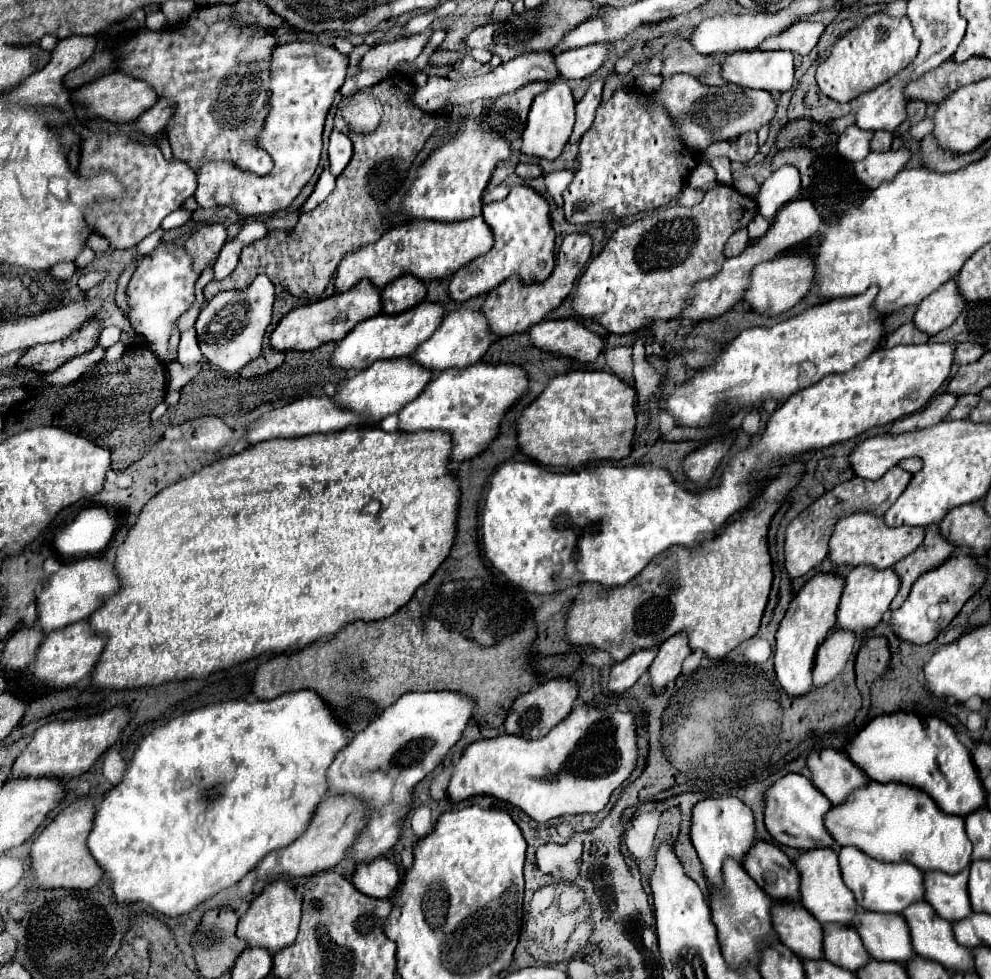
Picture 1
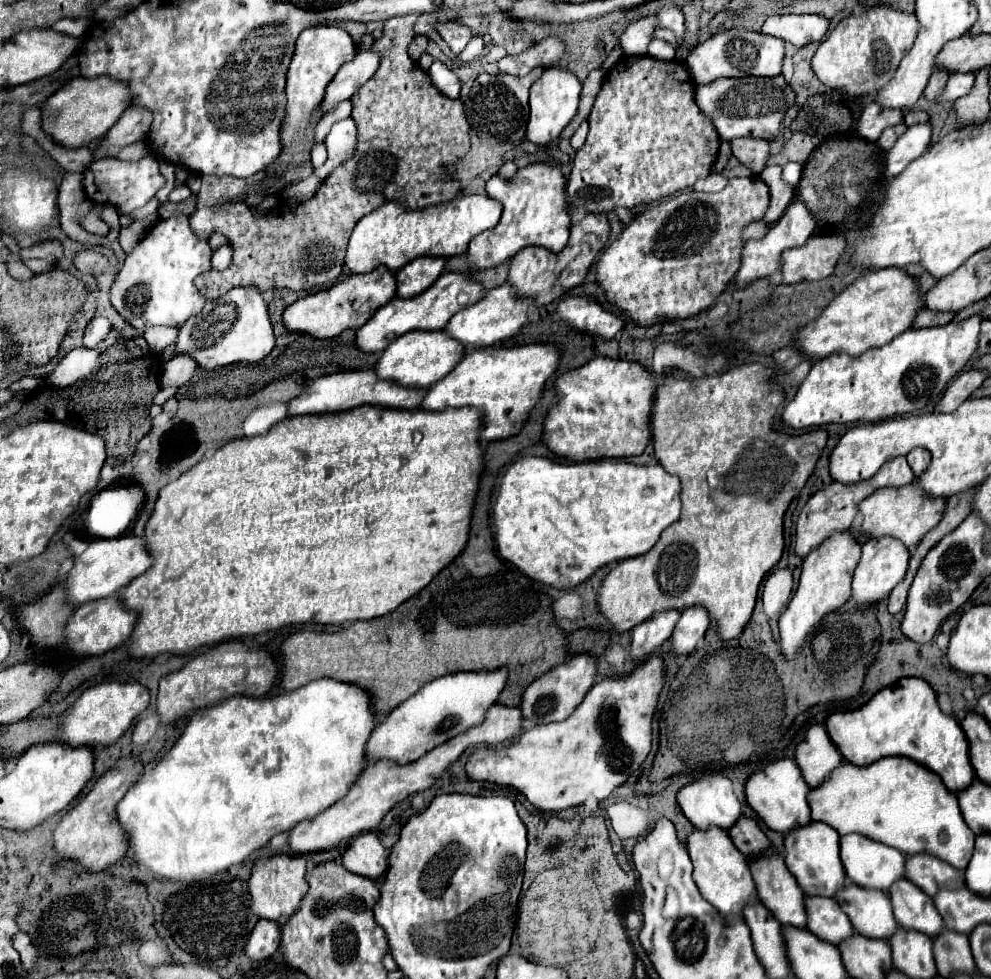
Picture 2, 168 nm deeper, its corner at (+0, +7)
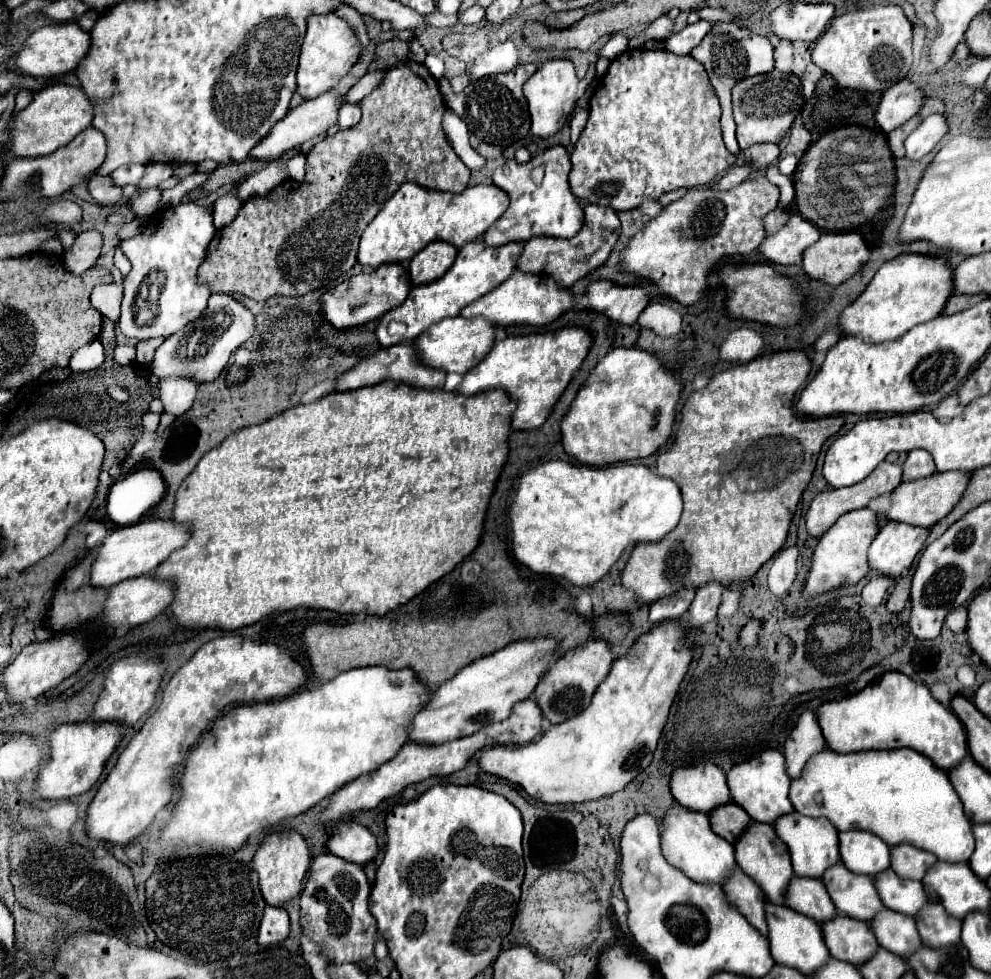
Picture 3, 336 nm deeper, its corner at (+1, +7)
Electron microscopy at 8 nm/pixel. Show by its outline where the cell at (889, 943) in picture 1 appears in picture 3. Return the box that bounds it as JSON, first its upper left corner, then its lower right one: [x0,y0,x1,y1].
[822,863,884,921]

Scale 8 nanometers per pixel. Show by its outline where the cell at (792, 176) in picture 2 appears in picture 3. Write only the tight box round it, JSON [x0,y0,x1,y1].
[778,155,798,175]

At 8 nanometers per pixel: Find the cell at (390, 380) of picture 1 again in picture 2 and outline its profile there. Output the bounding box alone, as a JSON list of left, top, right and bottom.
[373,331,465,389]

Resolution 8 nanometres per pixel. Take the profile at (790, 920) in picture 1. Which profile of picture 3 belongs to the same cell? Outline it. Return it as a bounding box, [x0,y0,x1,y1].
[734,821,794,905]

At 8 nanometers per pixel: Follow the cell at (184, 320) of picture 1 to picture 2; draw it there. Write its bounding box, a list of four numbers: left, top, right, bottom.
[145,327,179,351]

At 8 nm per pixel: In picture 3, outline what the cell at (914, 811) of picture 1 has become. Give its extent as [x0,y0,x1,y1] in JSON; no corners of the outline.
[790,749,974,863]

